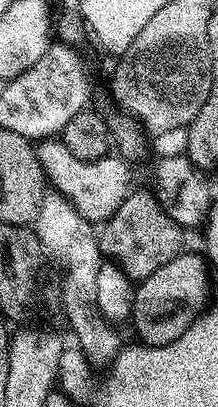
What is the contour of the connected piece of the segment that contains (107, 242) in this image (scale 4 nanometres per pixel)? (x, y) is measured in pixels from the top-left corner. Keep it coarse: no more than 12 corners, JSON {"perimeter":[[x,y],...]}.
{"perimeter":[[131,189],[98,247],[132,280],[184,250],[157,193]]}

